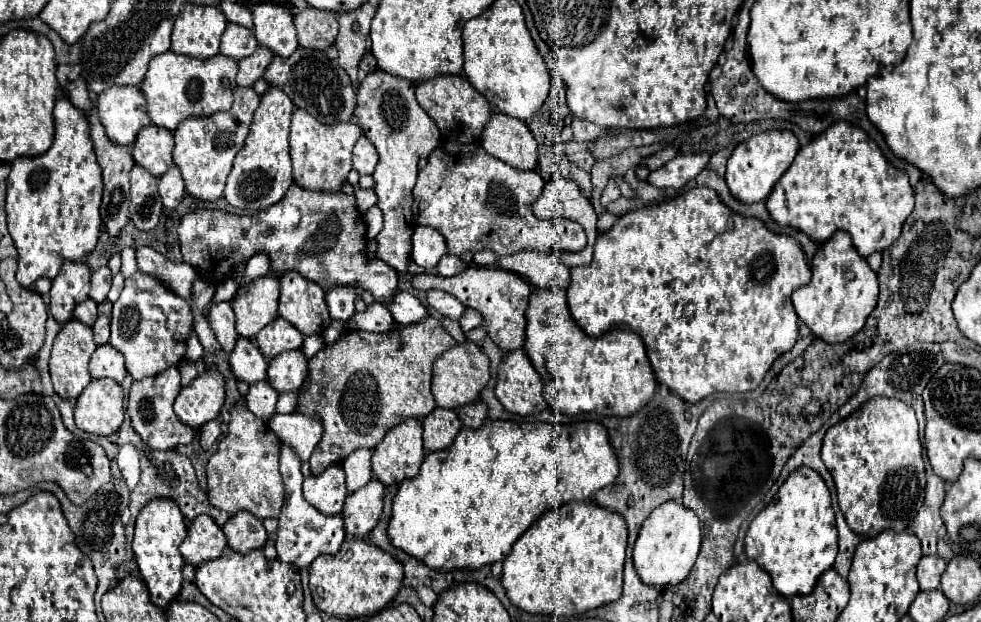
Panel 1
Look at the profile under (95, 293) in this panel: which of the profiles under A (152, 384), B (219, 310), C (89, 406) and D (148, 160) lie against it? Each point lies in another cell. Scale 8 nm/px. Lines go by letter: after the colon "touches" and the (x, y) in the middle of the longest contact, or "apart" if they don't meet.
A: apart
B: apart
C: apart
D: apart

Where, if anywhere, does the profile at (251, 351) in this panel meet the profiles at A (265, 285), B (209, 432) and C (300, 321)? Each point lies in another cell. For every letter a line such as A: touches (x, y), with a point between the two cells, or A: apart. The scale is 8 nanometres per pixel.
A: touches (247, 337)
B: apart
C: apart

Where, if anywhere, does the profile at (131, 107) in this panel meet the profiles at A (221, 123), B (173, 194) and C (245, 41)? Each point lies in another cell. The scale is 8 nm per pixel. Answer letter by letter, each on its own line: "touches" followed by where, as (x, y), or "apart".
A: apart
B: apart
C: apart

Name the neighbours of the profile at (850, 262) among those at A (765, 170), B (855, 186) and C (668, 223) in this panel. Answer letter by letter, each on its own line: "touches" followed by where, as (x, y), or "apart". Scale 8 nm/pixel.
A: apart
B: touches (851, 240)
C: touches (796, 290)

